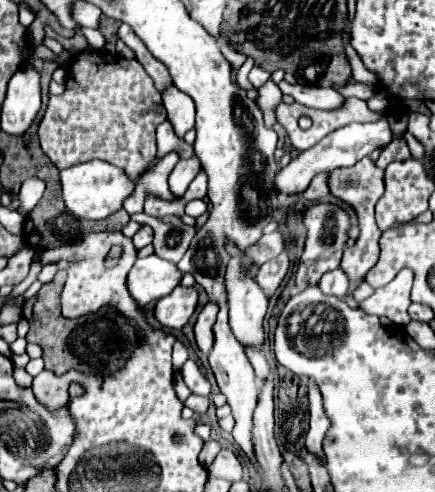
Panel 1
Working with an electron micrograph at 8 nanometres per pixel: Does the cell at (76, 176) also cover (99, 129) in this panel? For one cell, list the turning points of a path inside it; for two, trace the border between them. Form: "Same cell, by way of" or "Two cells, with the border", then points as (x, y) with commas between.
Two cells, with the border (59, 171), (71, 168), (76, 164), (83, 164), (84, 162), (98, 159), (121, 168), (126, 173), (126, 176), (129, 176), (130, 180), (136, 182)

